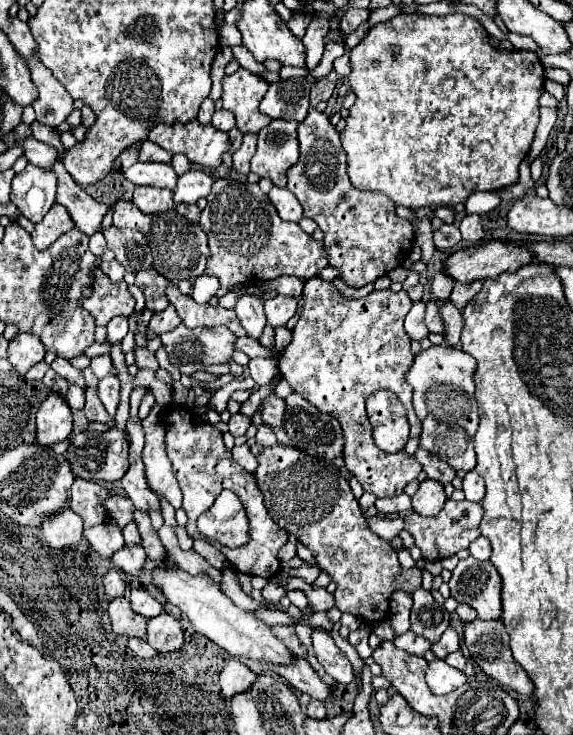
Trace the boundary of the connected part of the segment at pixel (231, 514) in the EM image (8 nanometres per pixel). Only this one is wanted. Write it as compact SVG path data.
M224 489L208 511L198 517L198 531L204 537L216 539L226 547L240 547L249 541L249 525L238 497Z

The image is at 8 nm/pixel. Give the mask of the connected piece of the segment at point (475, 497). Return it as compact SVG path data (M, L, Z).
M468 471L466 477L464 477L464 487L462 487L462 491L464 491L464 495L466 495L468 501L480 503L480 501L484 499L484 493L486 493L486 489L484 489L484 479L482 479L476 471Z

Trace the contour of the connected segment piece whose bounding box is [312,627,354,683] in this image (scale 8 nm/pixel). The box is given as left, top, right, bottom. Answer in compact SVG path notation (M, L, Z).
M316 627L312 631L312 647L314 647L316 659L320 661L320 665L324 667L328 675L332 675L338 683L354 681L354 671L352 671L348 657L336 647L328 631L324 631L322 627Z

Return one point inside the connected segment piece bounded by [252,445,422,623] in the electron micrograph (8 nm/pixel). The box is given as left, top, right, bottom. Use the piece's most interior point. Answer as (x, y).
(311, 500)

